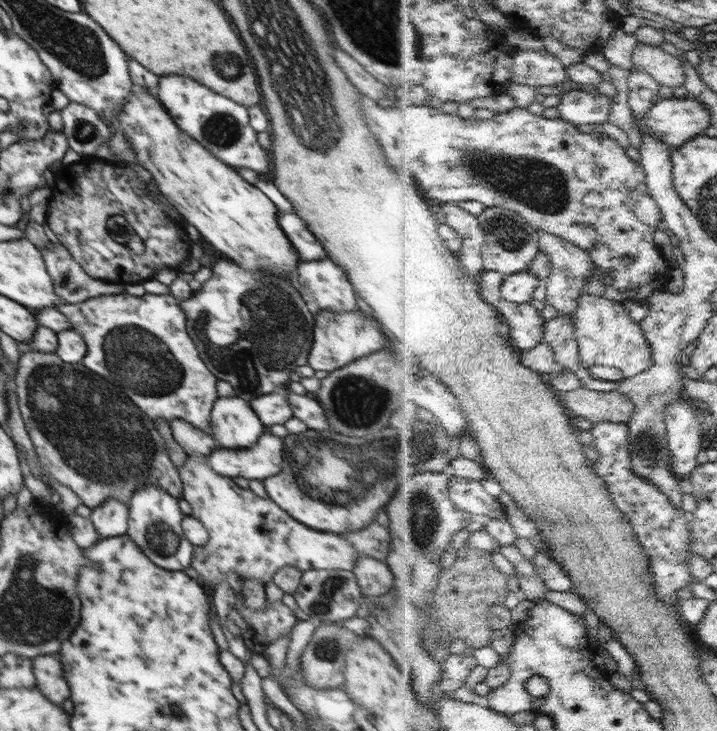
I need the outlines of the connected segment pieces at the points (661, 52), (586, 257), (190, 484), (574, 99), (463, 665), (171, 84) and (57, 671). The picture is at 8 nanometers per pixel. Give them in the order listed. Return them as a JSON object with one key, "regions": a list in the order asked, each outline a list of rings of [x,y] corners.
{"regions":[[[[640,42],[634,51],[635,68],[634,70],[647,70],[653,74],[662,85],[671,88],[685,86],[686,70],[684,64],[674,52],[664,50],[662,46],[648,45]]],[[[539,230],[541,249],[550,255],[552,261],[552,274],[548,278],[548,291],[546,300],[554,306],[560,315],[575,316],[579,307],[581,292],[587,282],[595,275],[597,269],[596,259],[588,250],[584,250],[580,245],[574,244],[571,240],[552,234],[549,230]]],[[[189,454],[178,472],[183,484],[182,498],[192,507],[192,517],[196,518],[209,532],[209,541],[195,546],[191,566],[198,572],[201,583],[214,584],[216,587],[226,581],[228,572],[236,572],[241,579],[254,579],[266,586],[273,581],[274,573],[283,566],[290,565],[300,570],[349,570],[352,571],[362,556],[342,535],[325,533],[308,528],[291,518],[270,498],[256,496],[250,490],[244,490],[233,482],[233,478],[216,474],[202,454]]],[[[576,89],[562,94],[562,102],[559,108],[562,111],[562,117],[568,122],[576,125],[600,125],[609,122],[610,114],[613,111],[612,104],[614,104],[614,98],[608,97],[605,92],[593,94],[582,89]]],[[[468,643],[464,654],[452,654],[447,658],[440,682],[440,691],[448,693],[467,686],[466,682],[468,682],[472,670],[479,665],[476,651],[477,649]]],[[[162,76],[158,80],[158,100],[180,130],[189,134],[210,154],[234,168],[243,166],[260,174],[268,172],[268,158],[256,139],[257,132],[250,126],[248,109],[208,90],[186,76]]],[[[58,654],[36,655],[33,659],[33,675],[40,692],[54,704],[62,704],[68,700],[70,690],[64,680],[62,663]]]]}

